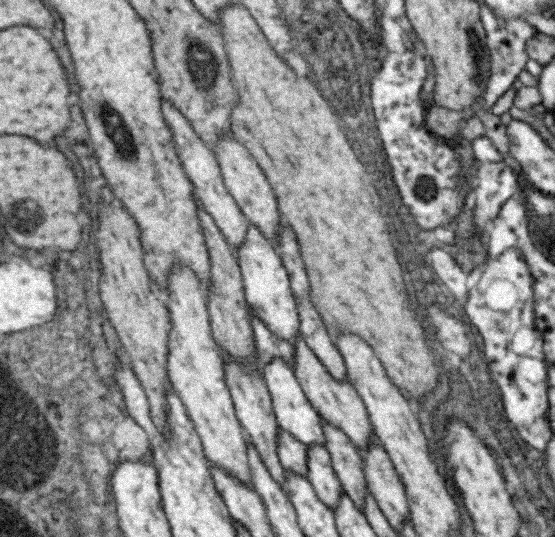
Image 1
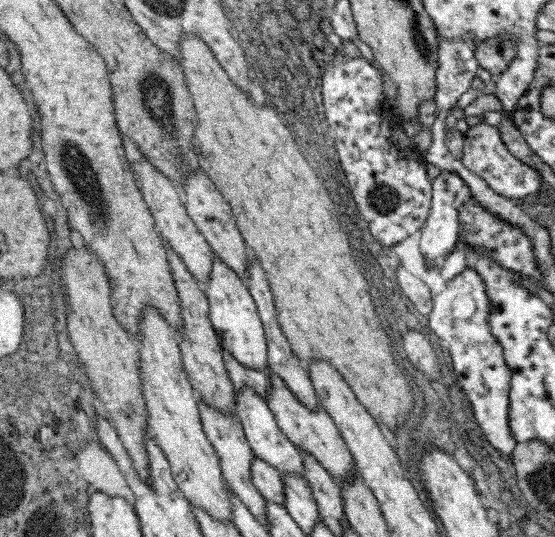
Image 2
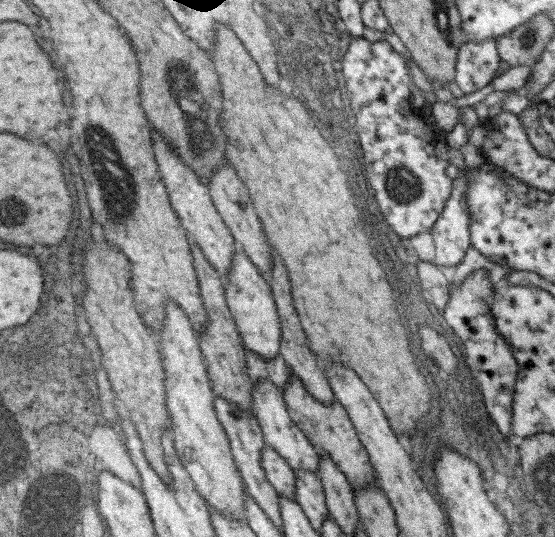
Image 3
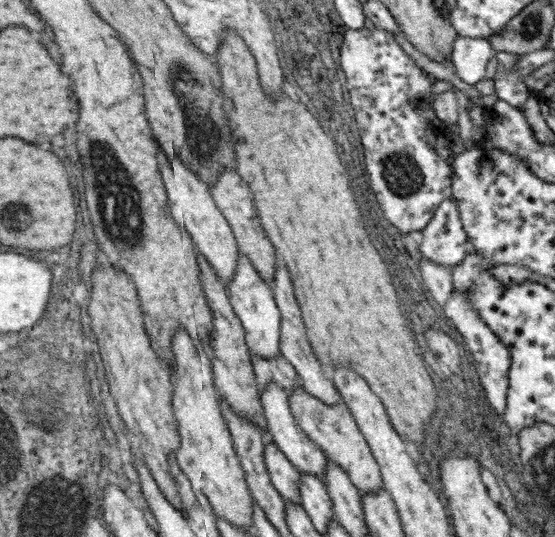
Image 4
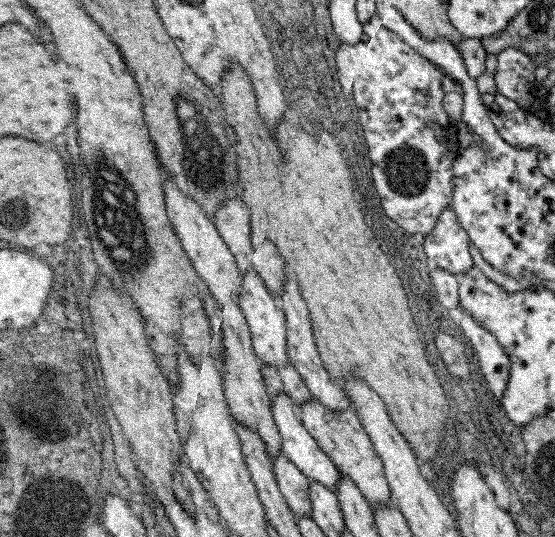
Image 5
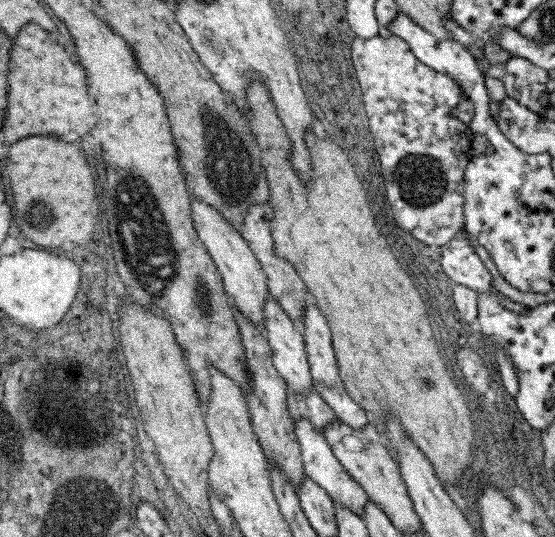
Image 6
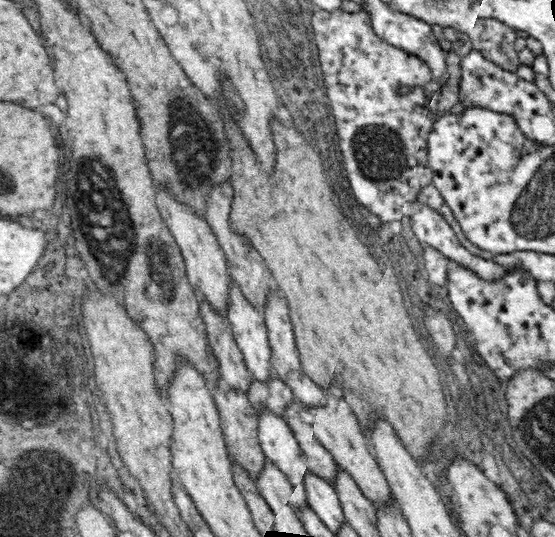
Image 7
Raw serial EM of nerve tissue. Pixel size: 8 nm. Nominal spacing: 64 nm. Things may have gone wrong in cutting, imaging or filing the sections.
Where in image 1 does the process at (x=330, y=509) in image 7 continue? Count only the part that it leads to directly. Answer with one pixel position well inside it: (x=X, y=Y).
(x=320, y=473)

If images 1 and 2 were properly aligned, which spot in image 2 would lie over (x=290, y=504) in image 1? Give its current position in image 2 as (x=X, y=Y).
(x=262, y=523)

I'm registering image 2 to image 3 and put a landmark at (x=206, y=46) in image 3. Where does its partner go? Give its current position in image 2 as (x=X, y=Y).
(x=181, y=67)

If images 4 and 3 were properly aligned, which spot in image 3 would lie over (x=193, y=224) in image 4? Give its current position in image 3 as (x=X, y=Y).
(x=194, y=232)

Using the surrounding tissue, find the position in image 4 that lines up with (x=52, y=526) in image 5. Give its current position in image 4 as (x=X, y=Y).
(x=57, y=526)

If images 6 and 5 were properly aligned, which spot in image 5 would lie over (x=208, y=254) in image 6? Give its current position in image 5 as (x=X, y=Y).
(x=185, y=255)

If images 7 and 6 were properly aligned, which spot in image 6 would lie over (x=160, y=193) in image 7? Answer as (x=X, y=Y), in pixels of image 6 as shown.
(x=202, y=220)

